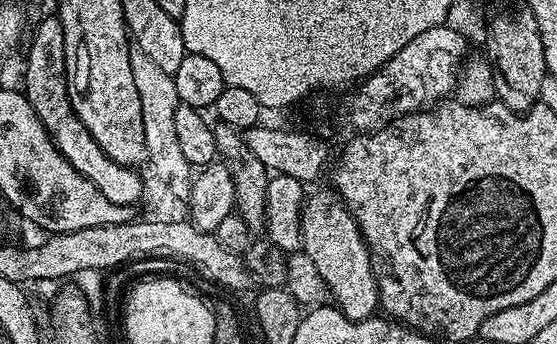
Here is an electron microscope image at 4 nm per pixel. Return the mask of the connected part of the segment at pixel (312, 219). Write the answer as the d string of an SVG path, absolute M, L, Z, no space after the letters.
M327 190L316 191L313 195L311 192L305 198L304 212L302 213L302 241L300 242L302 254L310 257L310 261L314 261L314 269L318 269L322 281L328 286L329 296L346 318L351 320L369 319L377 314L380 301L380 290L376 284L376 270L372 268L372 254L368 251L360 227L354 221L352 214L348 212L347 205L342 202L335 190Z

